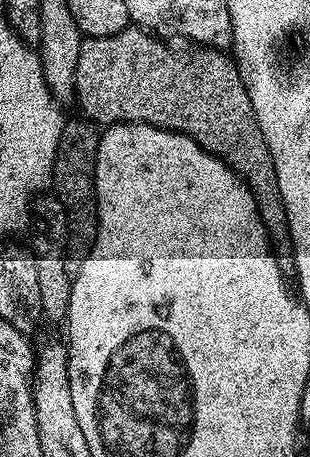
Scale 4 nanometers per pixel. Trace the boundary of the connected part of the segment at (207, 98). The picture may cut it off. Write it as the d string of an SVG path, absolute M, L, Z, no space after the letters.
M130 27L119 31L115 36L105 37L88 37L82 40L79 51L79 60L76 64L76 83L74 85L75 99L78 100L82 113L88 120L99 125L111 126L116 123L124 123L127 121L139 121L143 125L154 125L157 129L169 129L173 133L182 133L191 139L195 139L195 143L199 143L207 150L208 153L214 153L216 157L226 161L238 175L244 179L249 190L257 198L257 208L261 210L261 219L265 222L266 229L269 230L269 236L274 242L284 242L287 237L287 226L285 224L285 209L281 206L281 196L277 193L277 180L275 179L275 167L271 163L271 151L267 151L267 143L263 139L263 135L257 126L257 120L253 114L251 107L251 99L249 98L249 90L247 88L246 78L243 76L238 62L231 61L227 56L216 51L214 48L201 47L196 50L197 54L193 57L193 65L188 65L183 58L177 53L172 53L168 49L164 40L158 39L152 33L140 28Z

